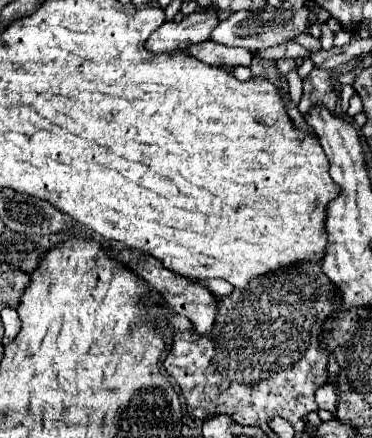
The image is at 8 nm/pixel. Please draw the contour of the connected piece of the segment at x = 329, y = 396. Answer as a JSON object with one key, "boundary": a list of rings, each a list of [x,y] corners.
{"boundary":[[[327,382],[327,384],[323,384],[323,386],[321,386],[321,388],[315,392],[317,406],[319,406],[319,408],[325,408],[325,410],[329,410],[334,417],[336,417],[337,414],[338,395],[336,393],[336,387],[333,386],[333,382]]]}

